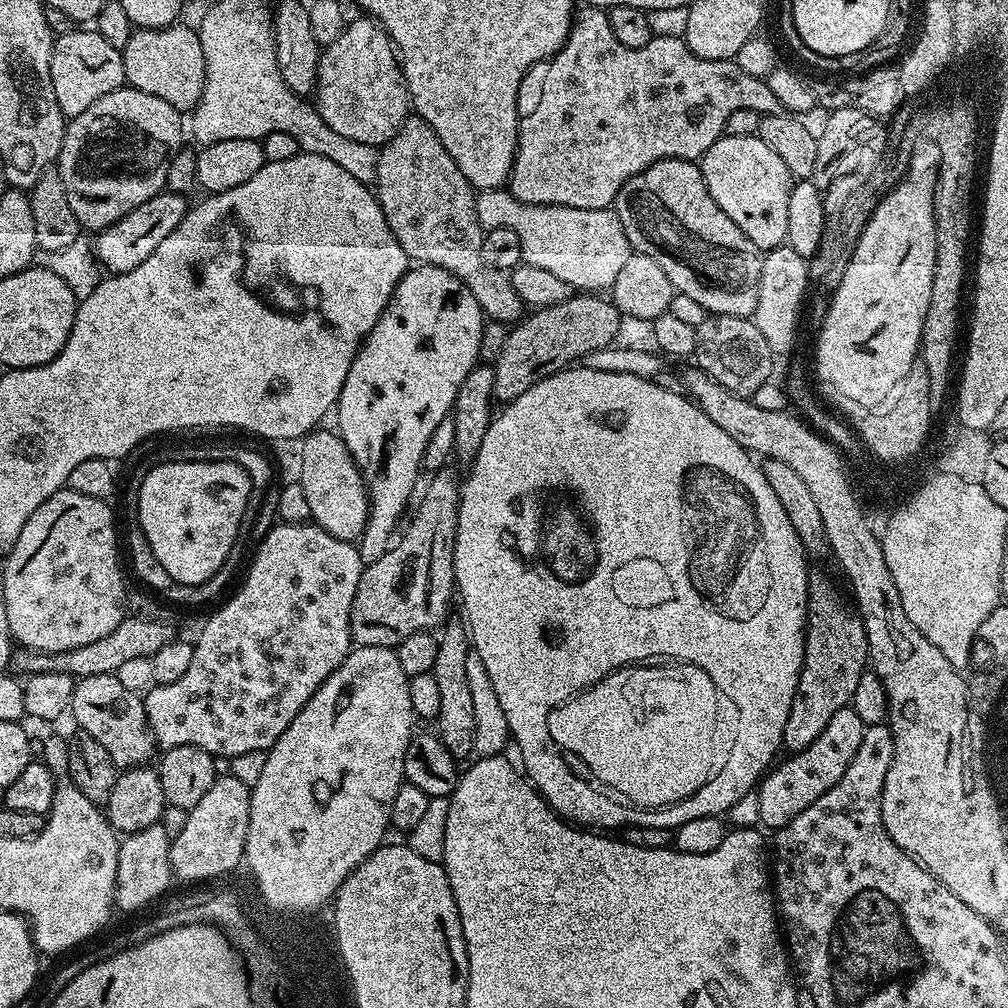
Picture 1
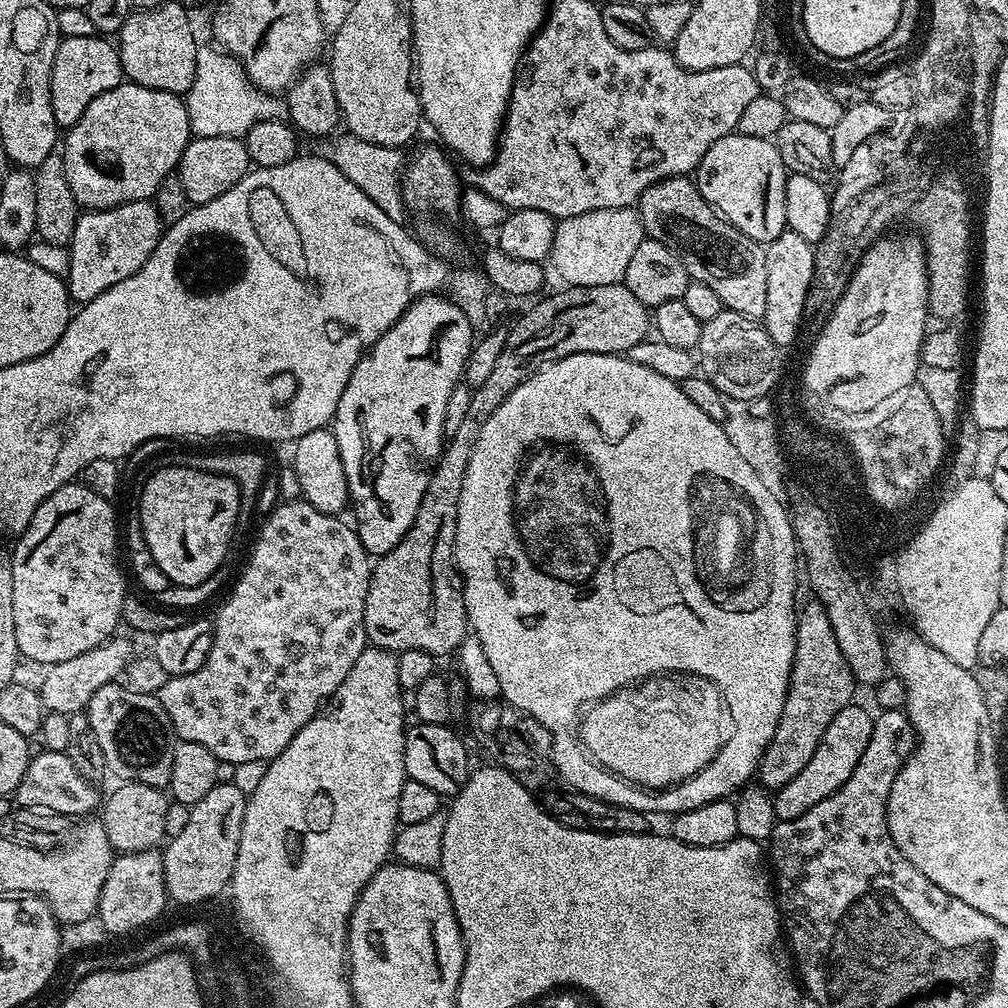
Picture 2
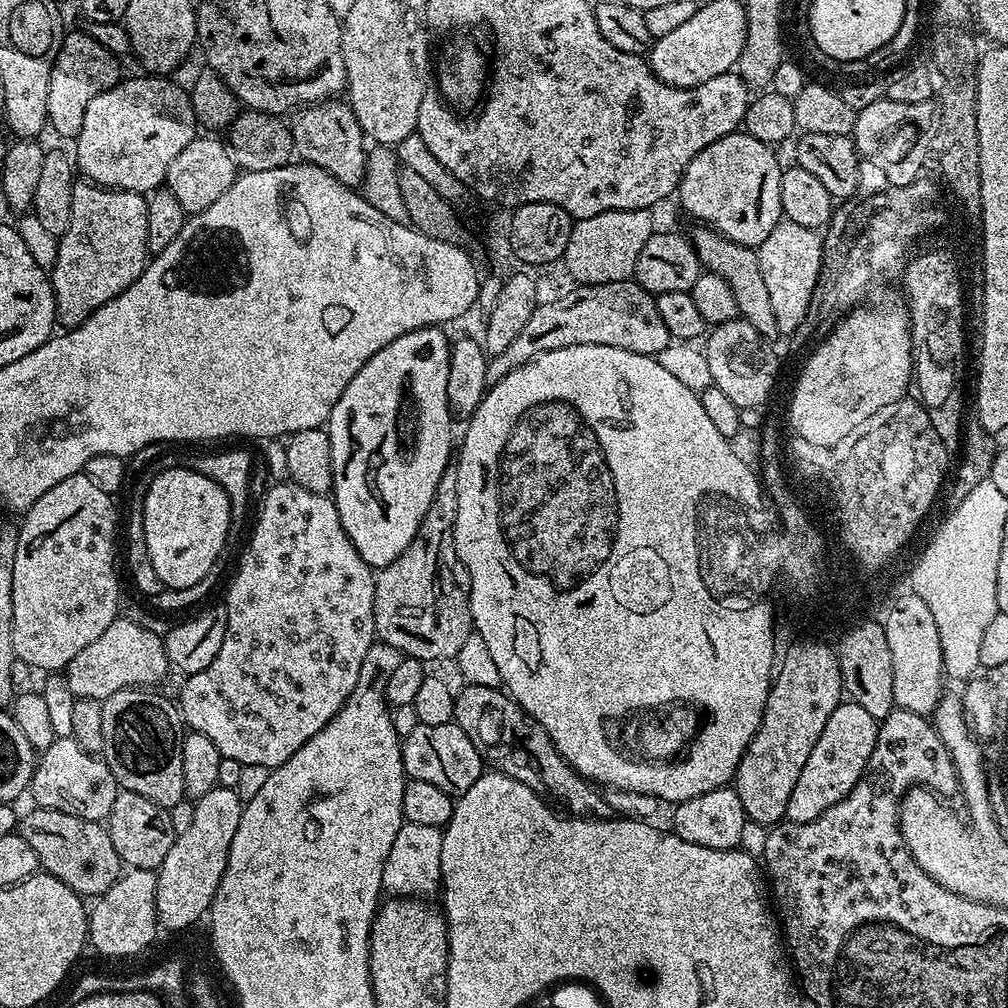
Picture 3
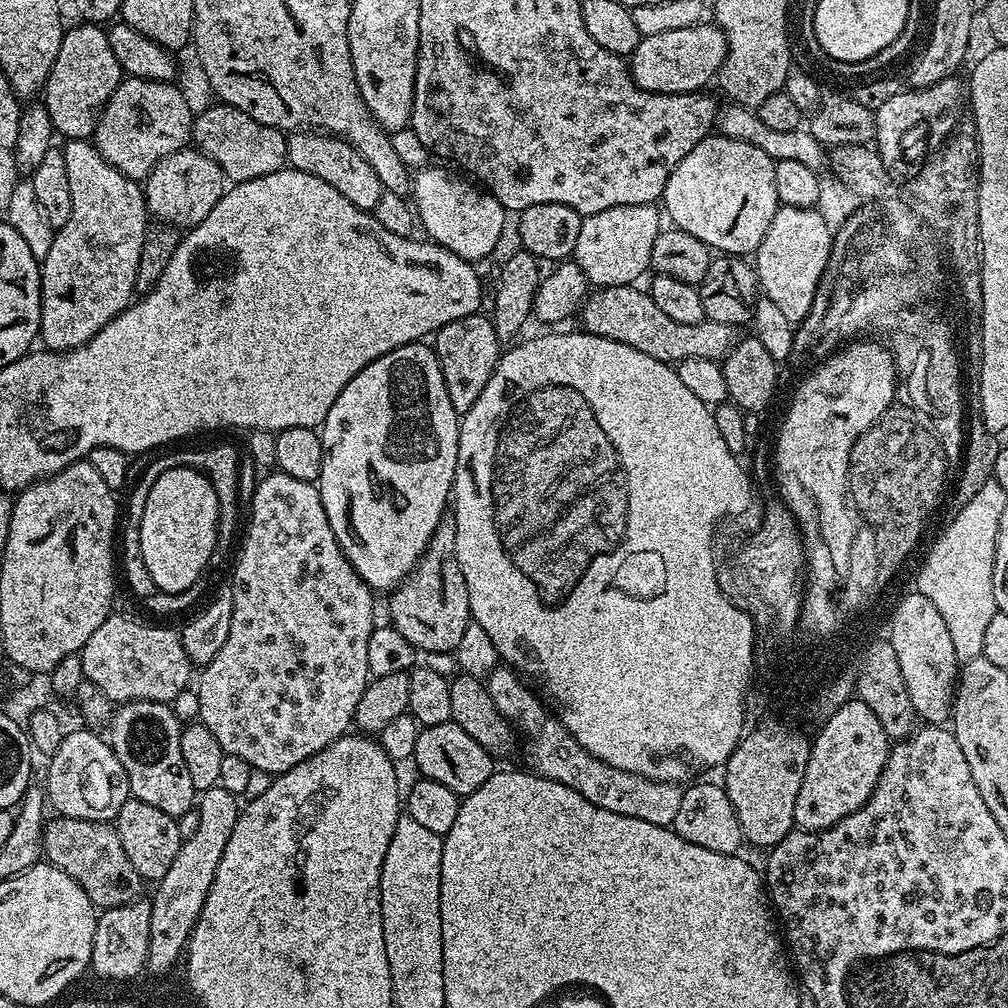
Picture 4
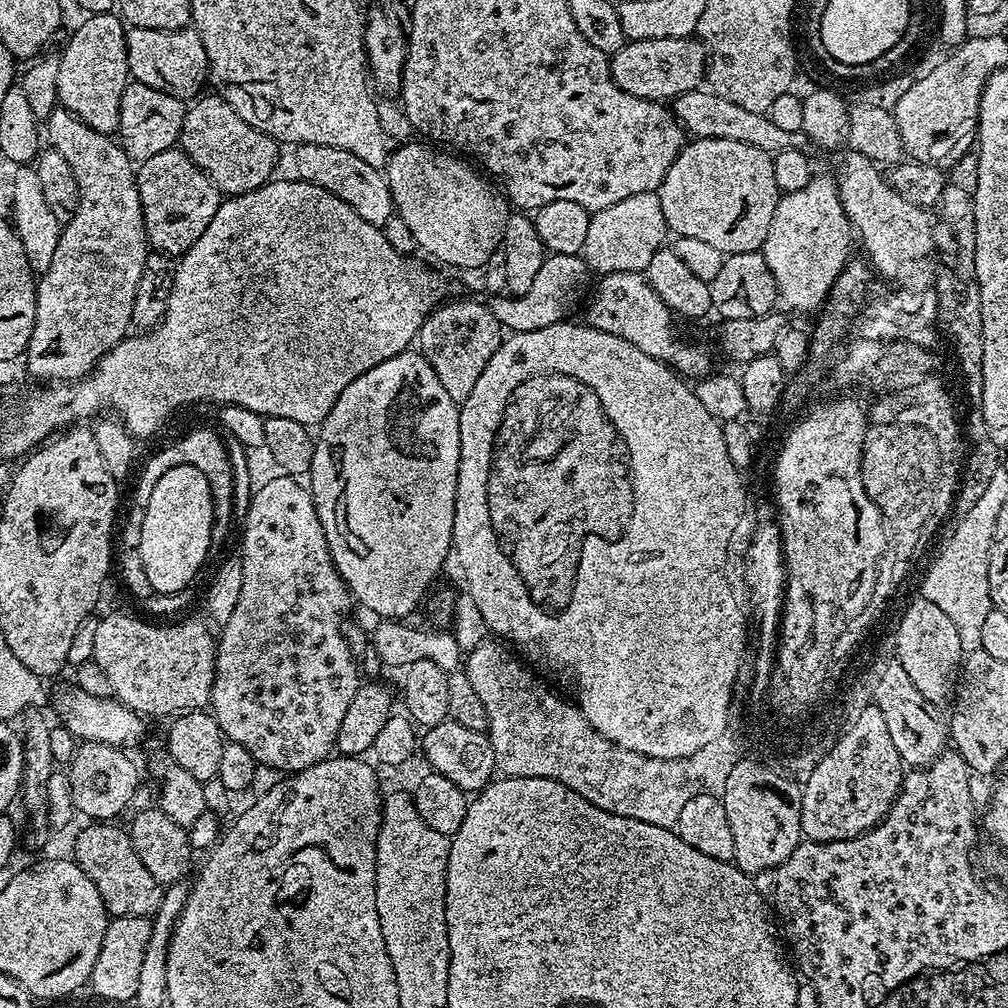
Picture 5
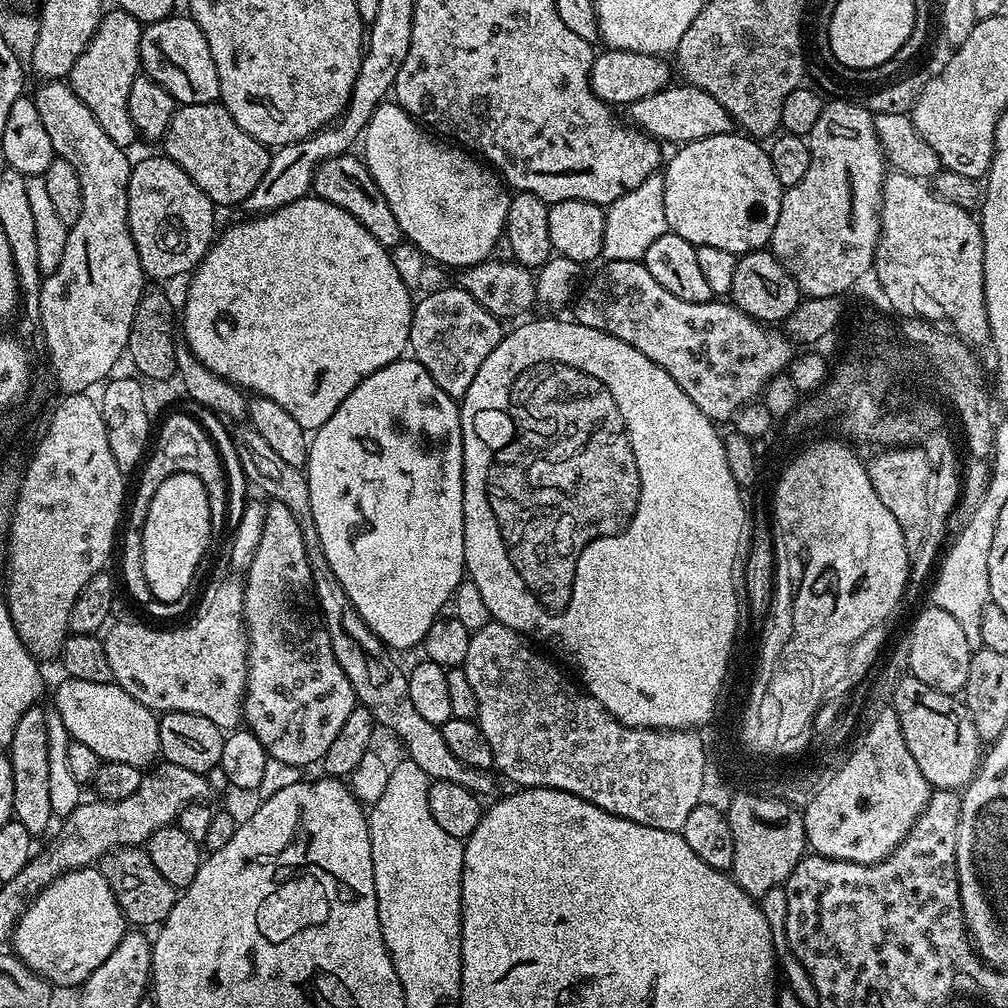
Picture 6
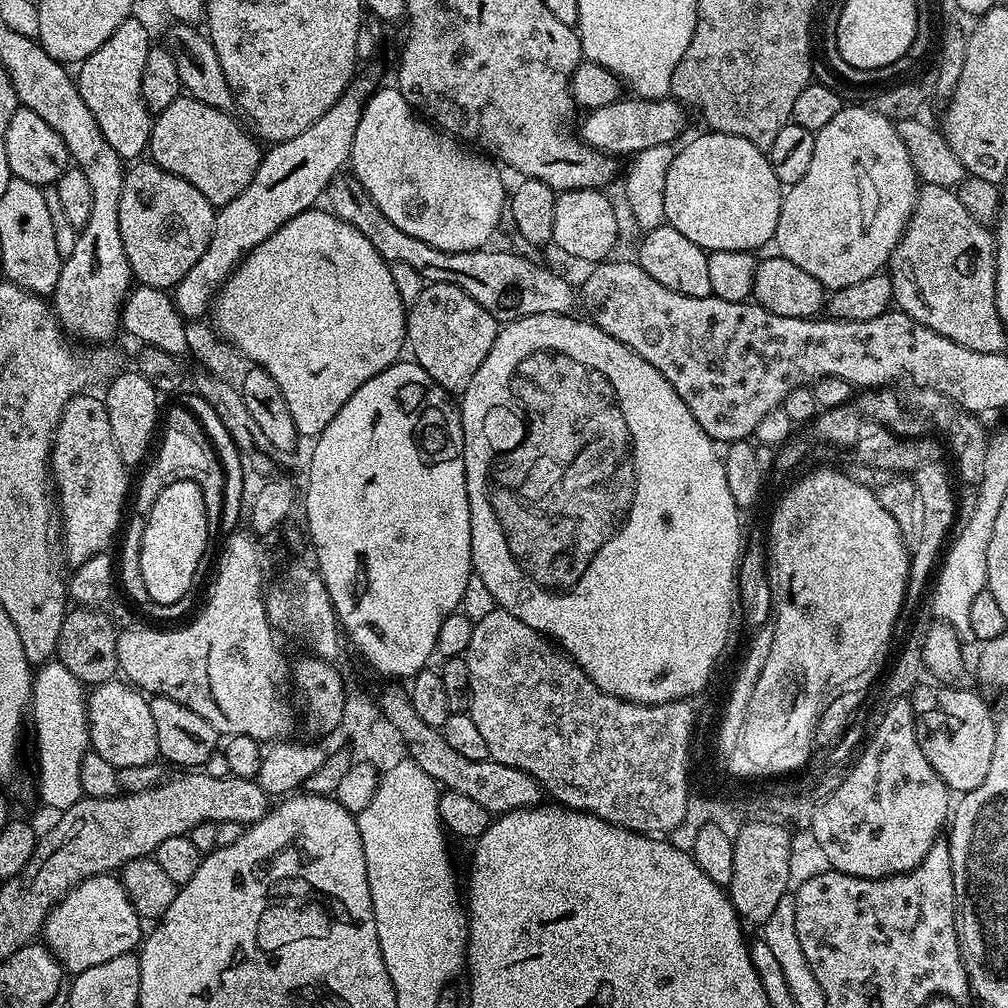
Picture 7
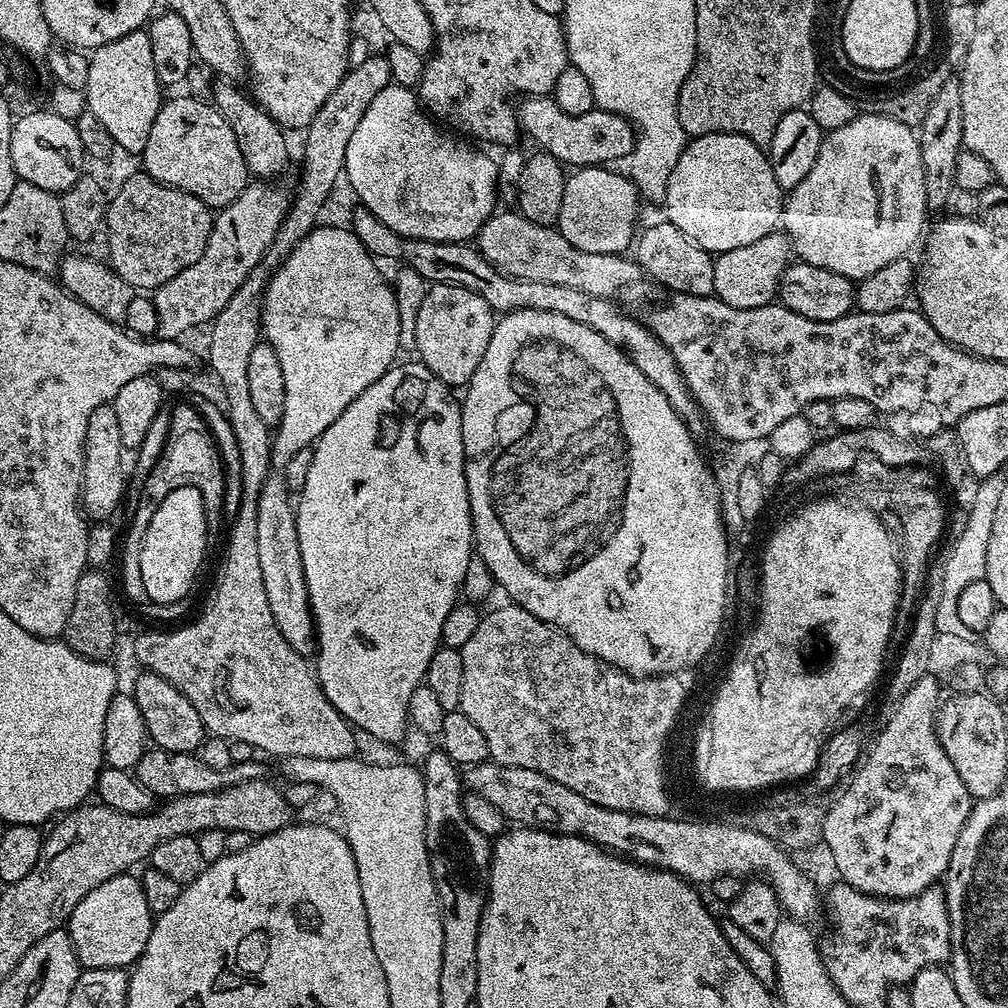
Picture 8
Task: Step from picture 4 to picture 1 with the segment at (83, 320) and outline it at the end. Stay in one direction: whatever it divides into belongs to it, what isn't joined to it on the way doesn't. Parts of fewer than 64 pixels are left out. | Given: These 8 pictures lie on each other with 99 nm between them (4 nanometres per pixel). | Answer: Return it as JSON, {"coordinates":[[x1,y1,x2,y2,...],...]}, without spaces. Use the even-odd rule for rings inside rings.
{"coordinates":[[165,190,150,198,150,202,142,202,142,206,130,210,130,214,118,222,103,228,94,240,94,251,101,269,115,274,134,270,134,266,142,266,142,262,146,262,146,258,158,250,158,242,162,242,162,238,166,238,180,225,190,207,188,199,187,195]]}

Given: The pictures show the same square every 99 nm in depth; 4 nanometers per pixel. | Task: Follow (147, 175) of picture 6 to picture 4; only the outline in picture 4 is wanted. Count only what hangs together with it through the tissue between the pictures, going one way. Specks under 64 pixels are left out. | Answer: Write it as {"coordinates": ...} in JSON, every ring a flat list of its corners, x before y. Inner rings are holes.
{"coordinates":[[189,146,158,161,142,187,149,217,171,224,177,230,187,230,198,226,198,222,202,222,202,218,206,218,206,214,210,214,210,210,214,210,216,203,223,198,226,177,218,162]]}

